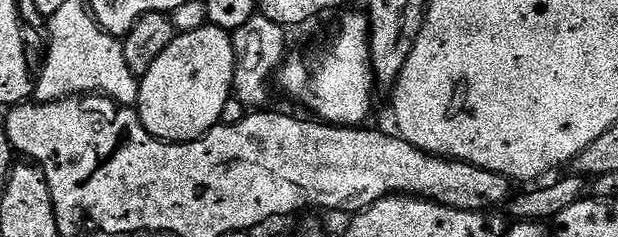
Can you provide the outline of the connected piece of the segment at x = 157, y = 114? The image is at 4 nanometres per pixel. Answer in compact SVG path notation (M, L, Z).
M205 25L202 29L177 34L170 49L140 79L138 110L142 125L166 143L202 139L210 128L220 123L226 101L233 98L235 68L236 54L229 32Z

